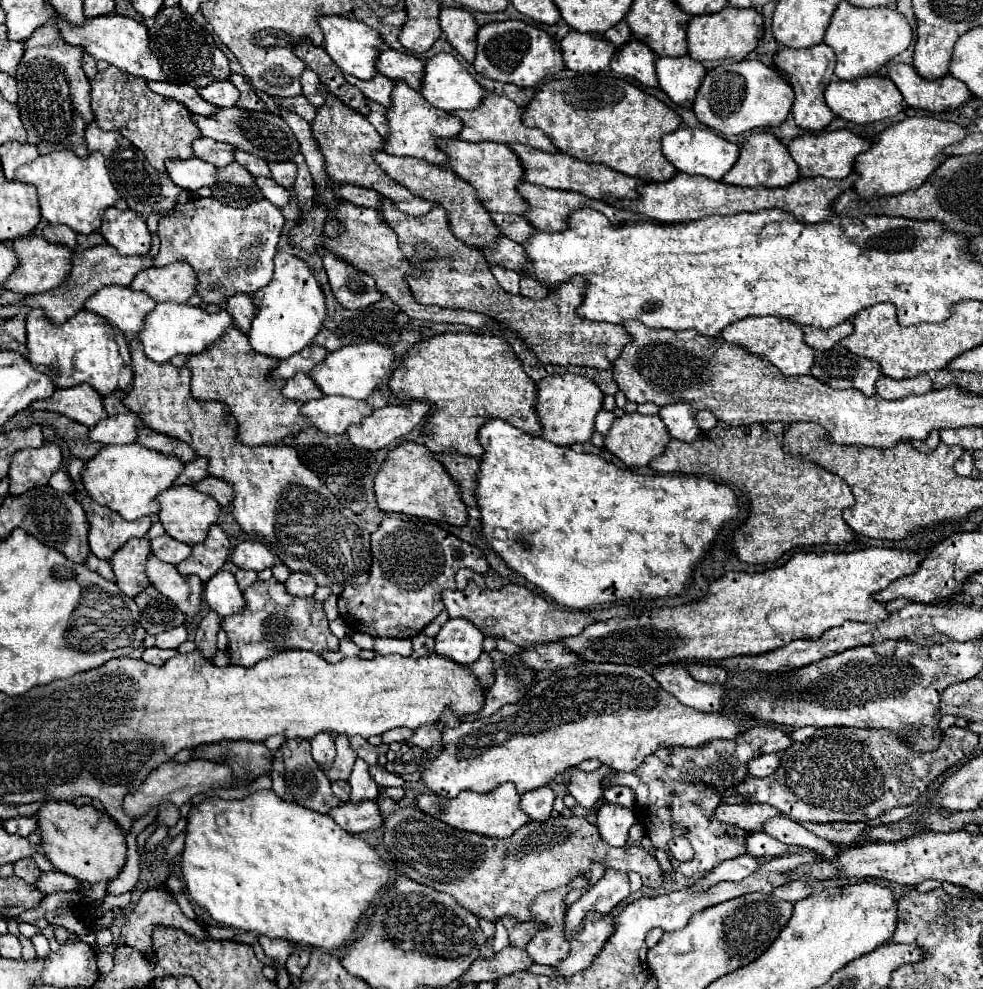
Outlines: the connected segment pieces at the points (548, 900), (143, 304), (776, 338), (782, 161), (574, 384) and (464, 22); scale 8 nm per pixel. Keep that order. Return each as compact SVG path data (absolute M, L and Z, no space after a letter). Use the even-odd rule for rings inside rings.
M579 876L579 878L573 878L567 886L561 886L561 888L555 888L555 890L549 890L549 892L541 892L529 906L531 910L531 922L539 926L539 930L535 932L535 938L531 938L531 942L525 946L527 954L531 956L533 962L537 964L547 964L547 966L555 966L559 960L563 960L567 954L569 954L569 942L565 938L565 914L567 914L567 904L565 904L565 896L571 892L571 890L581 890L581 888L587 888L589 886L589 878L587 876Z
M107 286L89 298L85 308L107 318L125 336L135 336L145 328L145 316L155 308L155 304L157 302L141 290Z
M745 318L739 322L733 322L727 326L721 336L727 342L741 344L753 354L759 354L767 358L773 366L777 366L785 376L797 376L797 374L809 374L813 362L815 362L815 350L807 346L803 340L803 330L801 324L789 322L789 320L779 320L779 318Z
M755 132L751 134L743 146L741 146L741 156L735 162L735 166L723 176L723 182L727 184L737 184L737 186L767 186L767 188L781 188L787 184L793 184L799 180L799 166L791 158L787 146L773 134L769 132Z
M555 374L537 384L537 412L543 424L543 438L557 446L589 442L595 432L595 416L603 410L603 392L599 386L581 374Z
M441 8L441 30L447 36L447 42L467 60L475 60L477 50L477 30L479 24L475 18L463 8Z

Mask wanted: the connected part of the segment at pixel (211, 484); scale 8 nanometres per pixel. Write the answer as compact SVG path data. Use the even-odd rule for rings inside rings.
M207 476L203 482L197 482L195 488L213 496L221 506L229 506L233 500L233 486L229 486L229 482L215 476Z

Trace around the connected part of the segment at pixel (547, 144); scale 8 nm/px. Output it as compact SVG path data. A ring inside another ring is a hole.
M487 96L485 102L479 106L479 110L459 110L455 112L457 118L463 120L463 130L459 132L457 138L461 140L469 140L469 142L503 142L503 144L525 144L525 146L531 146L531 148L539 148L543 152L557 152L557 148L551 144L551 140L545 136L543 130L539 128L527 128L521 120L521 108L505 98L505 96Z

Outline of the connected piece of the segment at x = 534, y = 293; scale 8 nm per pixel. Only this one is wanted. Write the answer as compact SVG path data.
M523 276L521 278L521 294L527 298L543 298L549 294L549 290L545 286L539 286L539 282L535 278L531 280L529 276Z

